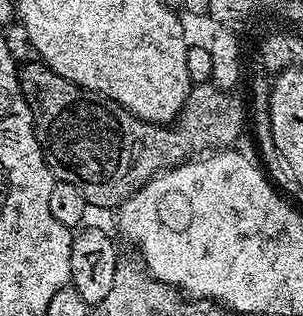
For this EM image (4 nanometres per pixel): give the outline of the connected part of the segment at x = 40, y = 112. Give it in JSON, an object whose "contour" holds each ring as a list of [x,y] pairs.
{"contour":[[[42,61],[27,63],[18,68],[21,93],[33,113],[35,136],[43,150],[45,161],[51,174],[61,183],[72,183],[81,189],[81,197],[92,208],[118,208],[137,187],[157,174],[159,164],[159,131],[156,124],[138,119],[131,111],[126,111],[119,103],[99,95],[95,91],[85,89],[57,73],[53,73]]]}

